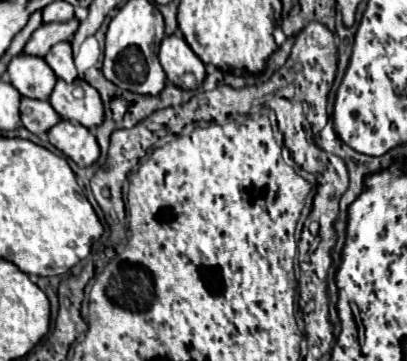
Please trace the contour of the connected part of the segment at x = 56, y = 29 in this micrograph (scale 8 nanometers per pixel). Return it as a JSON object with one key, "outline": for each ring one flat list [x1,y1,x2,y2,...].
{"outline":[[74,17,70,23,42,23,30,37,30,41,24,45,26,55,46,57,52,45,60,41,70,41,74,31,78,27,78,19]]}

